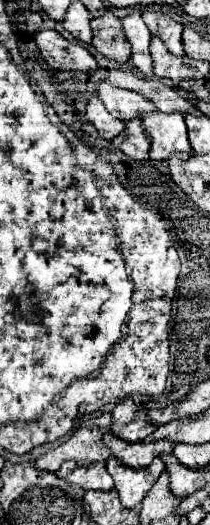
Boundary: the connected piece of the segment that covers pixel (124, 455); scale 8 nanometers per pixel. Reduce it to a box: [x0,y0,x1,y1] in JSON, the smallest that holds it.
[103,433,175,469]

